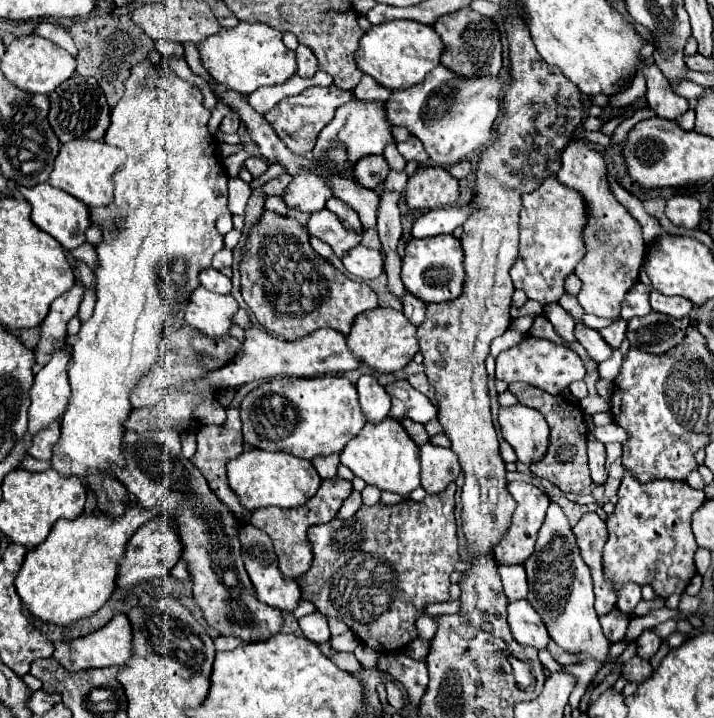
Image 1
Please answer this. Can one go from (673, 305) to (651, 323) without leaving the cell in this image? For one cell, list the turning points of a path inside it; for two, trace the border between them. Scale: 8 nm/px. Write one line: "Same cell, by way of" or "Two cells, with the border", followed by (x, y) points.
Two cells, with the border (652, 311), (659, 312), (660, 314), (665, 314), (671, 316), (672, 318), (679, 319), (684, 318), (684, 316), (688, 315)

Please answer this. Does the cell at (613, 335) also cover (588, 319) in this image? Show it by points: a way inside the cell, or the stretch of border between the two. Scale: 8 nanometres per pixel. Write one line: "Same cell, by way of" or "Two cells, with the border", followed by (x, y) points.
Two cells, with the border (599, 331), (602, 330), (602, 328), (611, 326), (614, 322), (620, 321), (621, 319)

